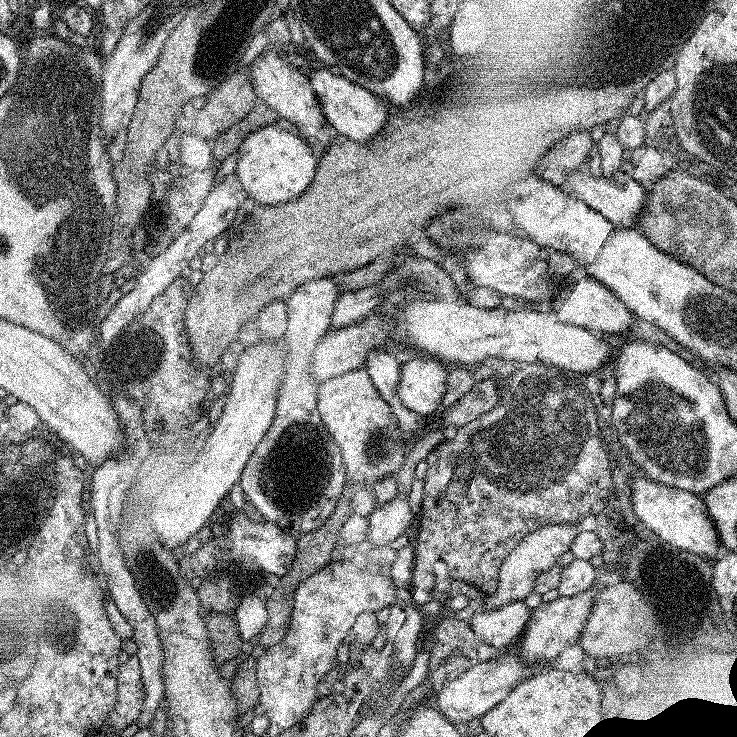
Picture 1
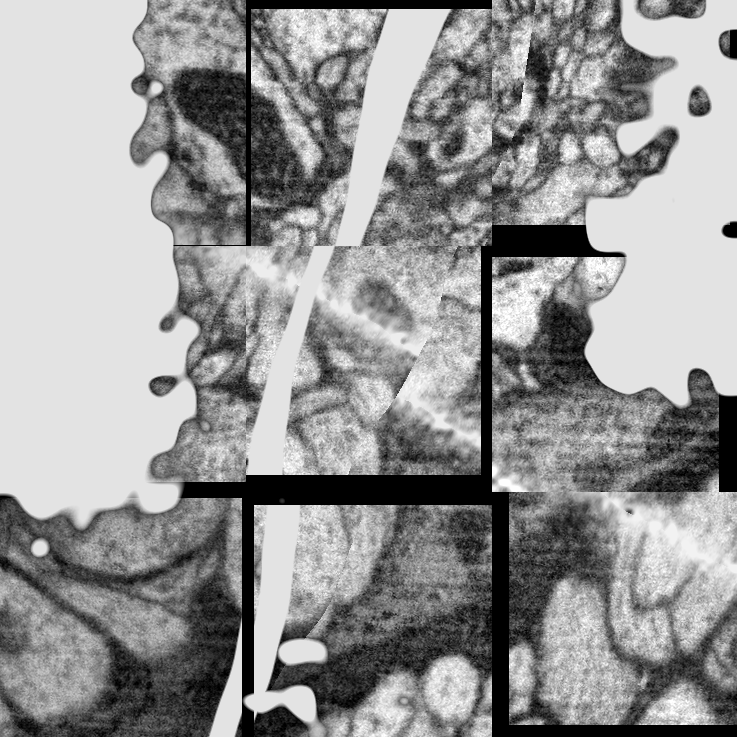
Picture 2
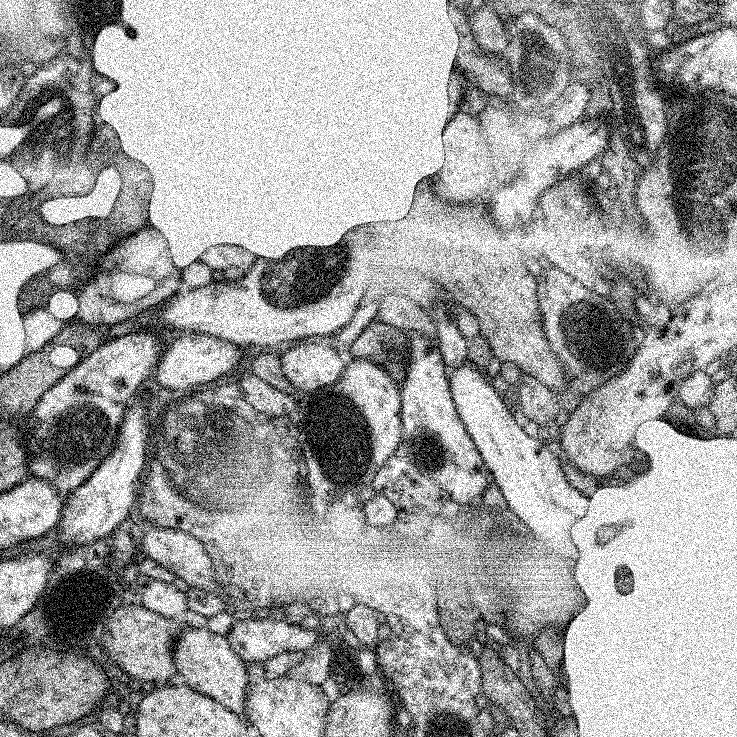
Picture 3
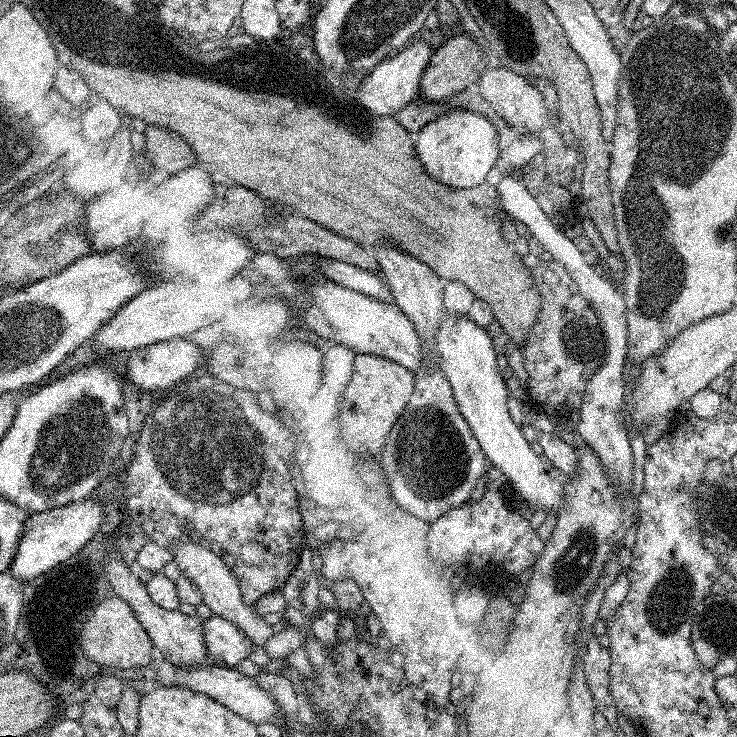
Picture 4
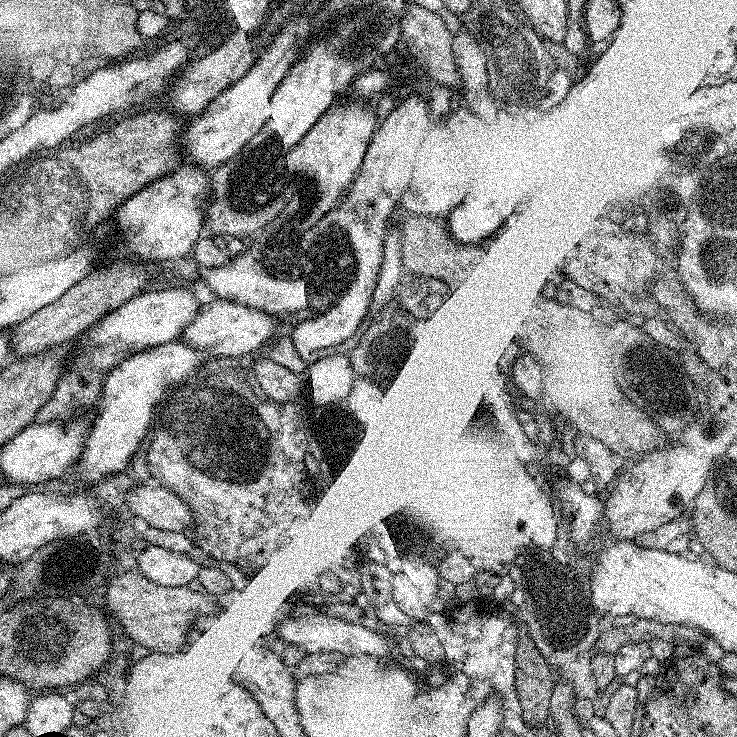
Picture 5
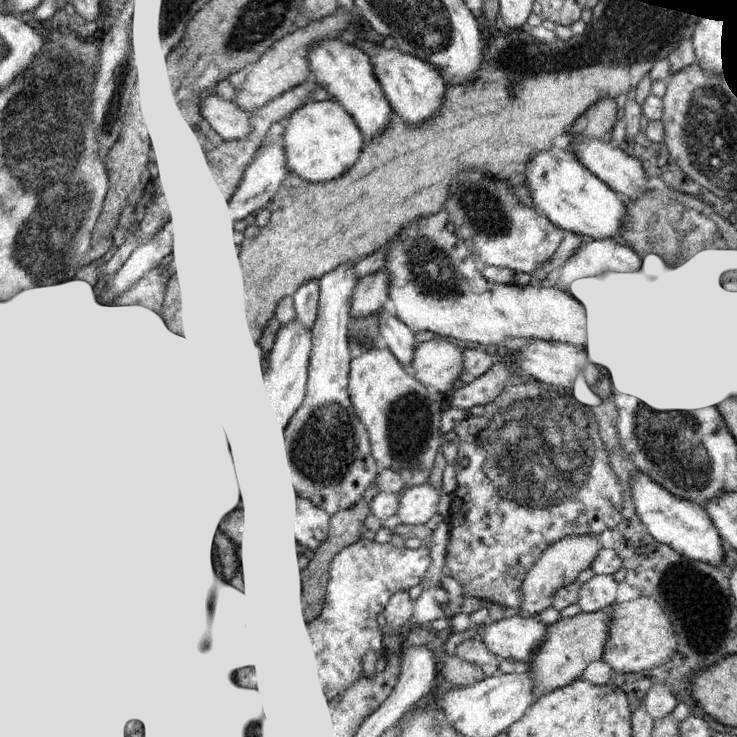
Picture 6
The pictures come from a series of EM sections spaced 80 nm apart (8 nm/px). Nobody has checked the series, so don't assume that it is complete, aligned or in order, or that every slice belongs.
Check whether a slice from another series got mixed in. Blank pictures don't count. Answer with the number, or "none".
2

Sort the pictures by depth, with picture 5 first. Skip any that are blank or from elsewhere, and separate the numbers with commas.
5, 3, 6, 1, 4

